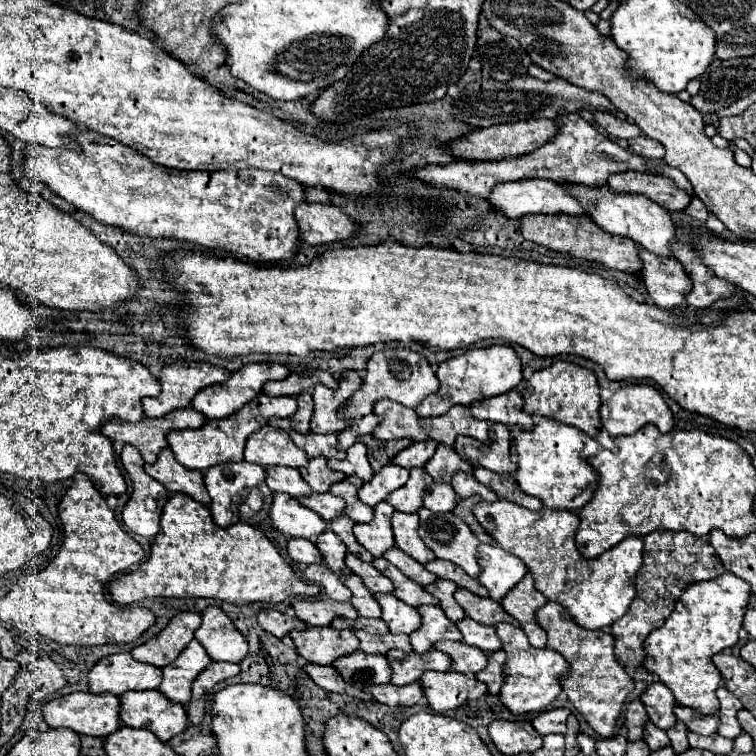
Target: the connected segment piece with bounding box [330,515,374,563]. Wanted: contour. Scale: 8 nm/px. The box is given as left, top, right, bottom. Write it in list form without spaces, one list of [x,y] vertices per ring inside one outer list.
[[[338,515],[334,521],[330,521],[330,529],[344,541],[344,545],[348,547],[350,553],[354,553],[356,557],[360,557],[362,561],[374,561],[374,557],[354,539],[354,533],[352,533],[352,527],[356,523],[352,519],[348,519],[348,515]]]

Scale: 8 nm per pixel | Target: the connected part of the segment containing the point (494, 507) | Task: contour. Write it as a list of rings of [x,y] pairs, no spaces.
[[[498,499],[494,503],[478,503],[474,515],[502,549],[526,563],[534,575],[536,589],[544,593],[548,601],[566,607],[580,627],[608,629],[628,611],[636,597],[634,577],[642,565],[642,537],[626,537],[600,557],[586,559],[576,547],[580,519],[574,511],[550,511],[548,507],[530,511],[518,503]]]

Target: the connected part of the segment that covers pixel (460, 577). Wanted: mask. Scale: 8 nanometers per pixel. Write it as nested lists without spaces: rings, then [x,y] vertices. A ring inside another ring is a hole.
[[[434,559],[434,561],[426,563],[426,569],[428,569],[428,571],[432,571],[438,579],[454,581],[454,583],[456,583],[458,587],[462,587],[462,589],[468,589],[468,591],[472,591],[472,593],[476,593],[476,595],[480,595],[480,597],[488,597],[486,587],[482,587],[482,585],[478,583],[478,579],[474,579],[474,577],[466,575],[458,565],[450,563],[450,561]]]

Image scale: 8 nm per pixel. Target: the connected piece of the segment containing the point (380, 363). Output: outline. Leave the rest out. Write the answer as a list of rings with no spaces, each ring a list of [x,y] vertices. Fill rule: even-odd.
[[[384,349],[370,357],[370,361],[366,365],[366,377],[364,377],[362,387],[344,403],[340,415],[346,421],[364,417],[364,415],[372,413],[374,403],[380,399],[392,399],[406,407],[418,407],[428,395],[438,391],[438,387],[440,387],[440,383],[438,383],[434,371],[430,369],[430,363],[422,355],[418,355],[410,349]]]

